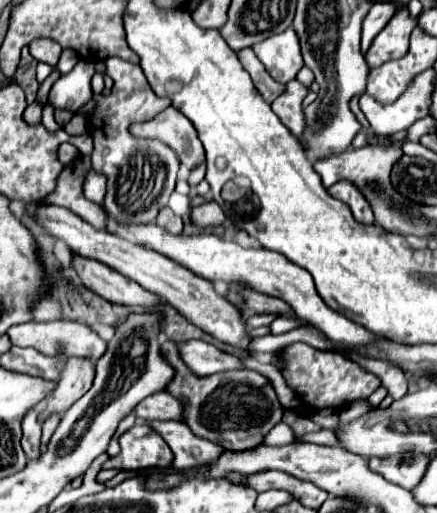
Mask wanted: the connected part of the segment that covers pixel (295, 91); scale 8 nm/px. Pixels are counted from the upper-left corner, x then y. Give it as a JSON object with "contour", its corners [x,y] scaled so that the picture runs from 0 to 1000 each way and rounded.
{"contour":[[[680,156],[657,164],[657,175],[648,187],[634,191],[634,199],[625,199],[625,214],[638,222],[643,238],[675,261],[689,265],[693,250],[698,250],[698,226],[693,226],[693,211],[689,199],[703,187],[703,172],[689,168]]]}

